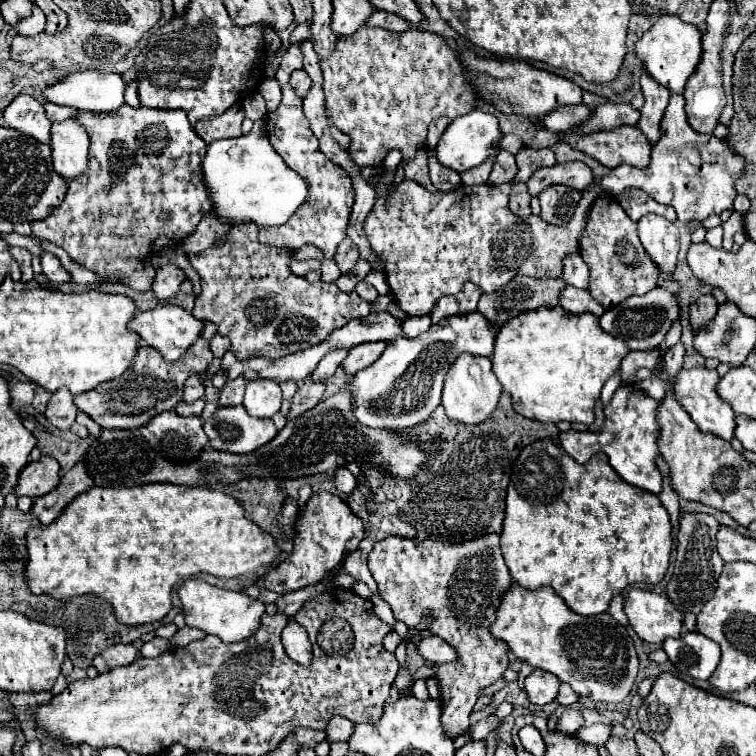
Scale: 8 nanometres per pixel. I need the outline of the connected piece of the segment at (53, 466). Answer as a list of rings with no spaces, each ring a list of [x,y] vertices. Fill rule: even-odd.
[[[44,456],[36,462],[30,462],[22,468],[18,476],[18,484],[14,488],[16,496],[30,496],[38,498],[56,488],[60,482],[60,466],[54,458]]]

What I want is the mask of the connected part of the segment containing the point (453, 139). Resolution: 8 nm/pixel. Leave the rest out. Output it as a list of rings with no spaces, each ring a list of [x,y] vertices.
[[[474,110],[474,112],[468,112],[466,116],[458,116],[450,122],[450,126],[446,128],[446,132],[442,134],[438,146],[434,148],[438,160],[456,170],[456,172],[464,172],[468,168],[474,168],[474,166],[480,166],[496,148],[498,148],[498,142],[502,138],[502,132],[500,132],[500,122],[494,114],[486,114],[482,110]]]

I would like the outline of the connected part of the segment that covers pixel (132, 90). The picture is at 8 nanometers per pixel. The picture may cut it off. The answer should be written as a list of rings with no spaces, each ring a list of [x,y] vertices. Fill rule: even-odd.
[[[136,78],[128,84],[124,100],[126,100],[126,104],[130,104],[130,106],[134,106],[134,108],[140,106],[140,100],[138,100],[138,80],[136,80]]]

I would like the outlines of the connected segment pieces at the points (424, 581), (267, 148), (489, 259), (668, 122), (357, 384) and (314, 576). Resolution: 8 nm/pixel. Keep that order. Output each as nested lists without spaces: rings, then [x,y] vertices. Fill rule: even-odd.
[[[482,534],[478,538],[460,540],[460,542],[444,542],[444,540],[416,540],[404,536],[388,536],[374,544],[368,556],[368,568],[378,582],[380,596],[390,604],[396,620],[406,626],[418,626],[424,616],[430,618],[430,632],[444,638],[458,654],[454,662],[432,664],[434,678],[440,684],[440,702],[442,714],[440,722],[444,732],[450,738],[464,734],[470,726],[468,716],[480,696],[480,690],[488,688],[496,680],[502,678],[502,672],[508,668],[508,644],[490,636],[490,626],[496,618],[496,610],[502,602],[502,596],[514,586],[514,580],[508,572],[504,556],[500,552],[500,534]]]
[[[264,118],[254,122],[250,134],[240,138],[226,138],[208,144],[202,172],[210,198],[214,200],[216,214],[226,218],[230,224],[252,220],[258,226],[284,224],[296,208],[308,200],[308,182],[286,166],[278,152],[270,146],[264,130]]]
[[[522,148],[516,158],[518,172],[508,184],[462,184],[450,192],[428,192],[418,182],[404,180],[396,188],[396,194],[376,200],[364,222],[364,232],[372,252],[384,266],[386,282],[396,304],[408,316],[428,314],[440,296],[460,292],[466,282],[490,294],[506,286],[516,274],[562,278],[562,260],[578,252],[578,240],[586,228],[590,206],[606,190],[600,184],[588,186],[566,226],[546,224],[536,214],[520,218],[508,208],[512,186],[528,180],[542,166],[554,166],[556,160],[550,148]]]
[[[672,94],[670,104],[660,122],[662,136],[652,148],[652,160],[648,168],[638,170],[630,166],[618,166],[610,170],[600,184],[612,192],[620,194],[626,188],[640,188],[660,204],[668,204],[676,210],[678,222],[706,220],[710,214],[720,214],[722,210],[732,208],[736,198],[736,180],[746,170],[746,160],[730,148],[730,144],[714,134],[700,134],[692,130],[684,112],[684,96]]]
[[[472,312],[466,316],[450,316],[440,324],[430,326],[428,332],[406,338],[398,336],[388,344],[382,356],[368,368],[356,372],[348,378],[350,386],[350,414],[362,426],[372,428],[412,428],[430,418],[430,414],[440,406],[442,386],[450,364],[460,354],[490,356],[494,346],[494,332],[482,314]]]
[[[330,492],[312,494],[312,498],[306,504],[306,510],[298,518],[292,556],[264,574],[264,588],[278,594],[290,594],[310,584],[322,582],[326,574],[336,572],[340,568],[342,560],[358,548],[358,542],[362,538],[364,538],[362,520],[358,520],[358,516],[340,496]]]

